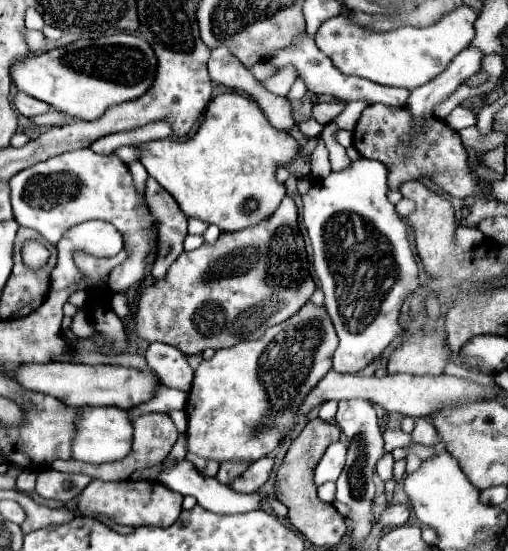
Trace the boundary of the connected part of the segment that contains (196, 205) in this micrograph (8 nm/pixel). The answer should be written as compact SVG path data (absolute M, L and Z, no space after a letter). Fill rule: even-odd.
M239 93L217 95L195 137L187 141L159 139L141 145L141 163L167 189L187 217L217 225L221 233L253 227L267 219L285 197L285 185L275 181L279 157L299 157L299 143L277 131L255 101Z

